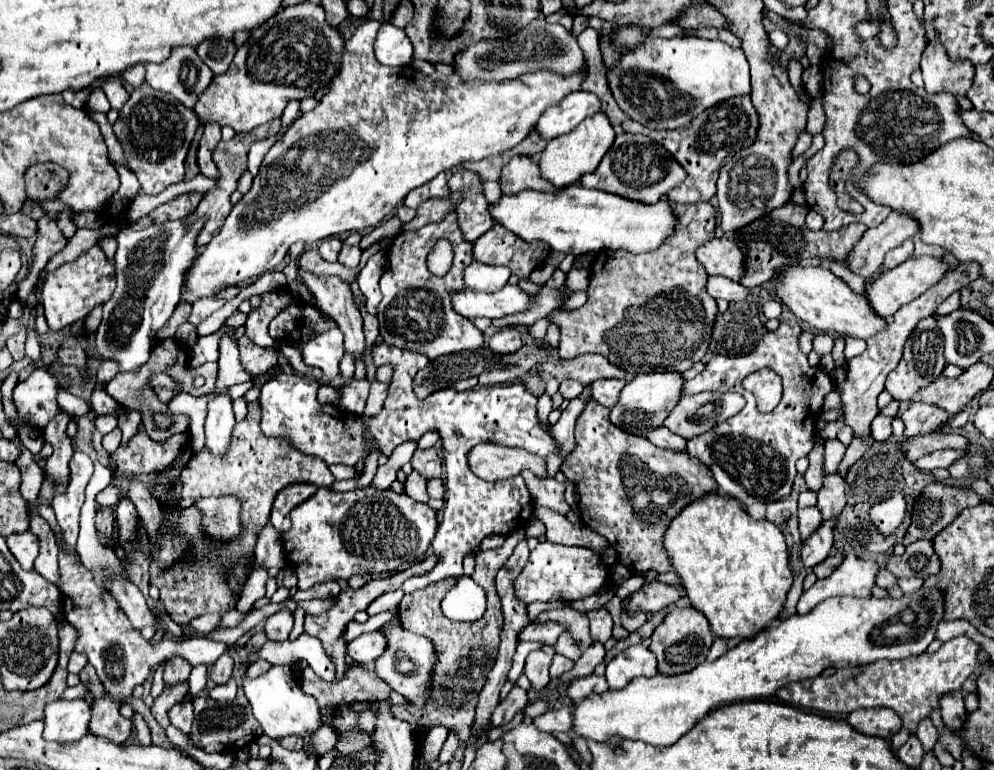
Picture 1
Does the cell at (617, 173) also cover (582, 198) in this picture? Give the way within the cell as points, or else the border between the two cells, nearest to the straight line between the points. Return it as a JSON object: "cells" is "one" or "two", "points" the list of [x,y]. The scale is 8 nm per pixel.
{"cells":"two","points":[[579,182],[588,189],[605,191],[609,194],[622,196],[624,197],[624,199],[636,200],[638,203],[656,204],[663,196],[666,196]]}

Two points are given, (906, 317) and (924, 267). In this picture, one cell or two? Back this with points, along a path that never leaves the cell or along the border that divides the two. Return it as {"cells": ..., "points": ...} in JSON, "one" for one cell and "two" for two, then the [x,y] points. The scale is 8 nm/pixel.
{"cells":"two","points":[[886,320],[895,315],[898,309],[911,303],[930,287],[939,283],[940,279],[945,277],[946,273],[951,271],[951,269]]}

